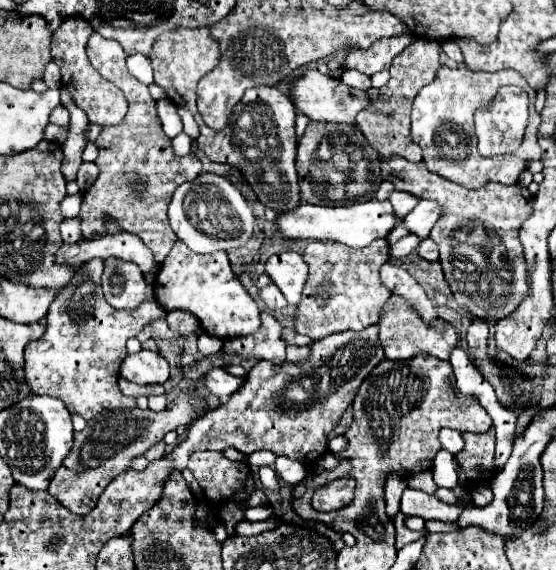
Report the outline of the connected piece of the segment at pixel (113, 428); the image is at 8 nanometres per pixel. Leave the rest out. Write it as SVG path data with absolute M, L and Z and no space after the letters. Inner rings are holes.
M194 392L182 394L178 398L178 404L170 406L164 412L152 412L152 410L102 410L92 420L88 420L86 428L82 432L74 434L74 444L70 454L64 458L62 466L56 470L54 478L50 480L48 492L68 510L74 514L88 514L92 506L96 506L96 498L100 496L100 490L108 486L112 478L132 468L132 460L142 456L154 442L162 440L166 432L176 430L178 426L192 424L192 410L194 418L204 412L204 402L194 396Z

